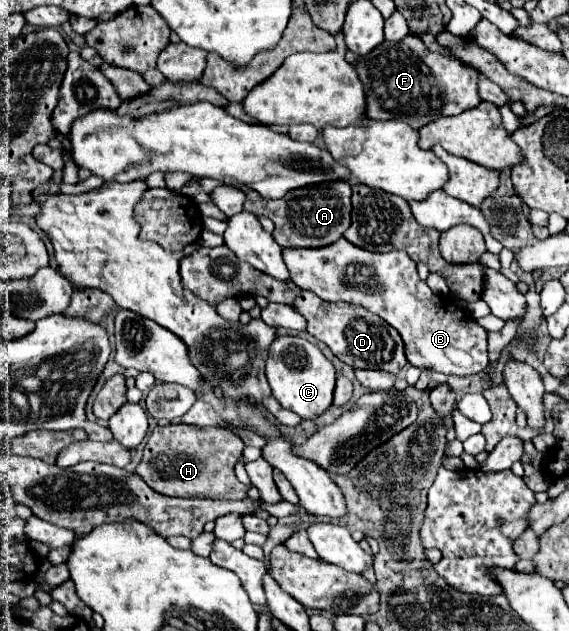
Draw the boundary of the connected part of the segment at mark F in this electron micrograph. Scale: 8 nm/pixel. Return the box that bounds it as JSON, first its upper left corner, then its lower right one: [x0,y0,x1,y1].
[356,35,482,129]

